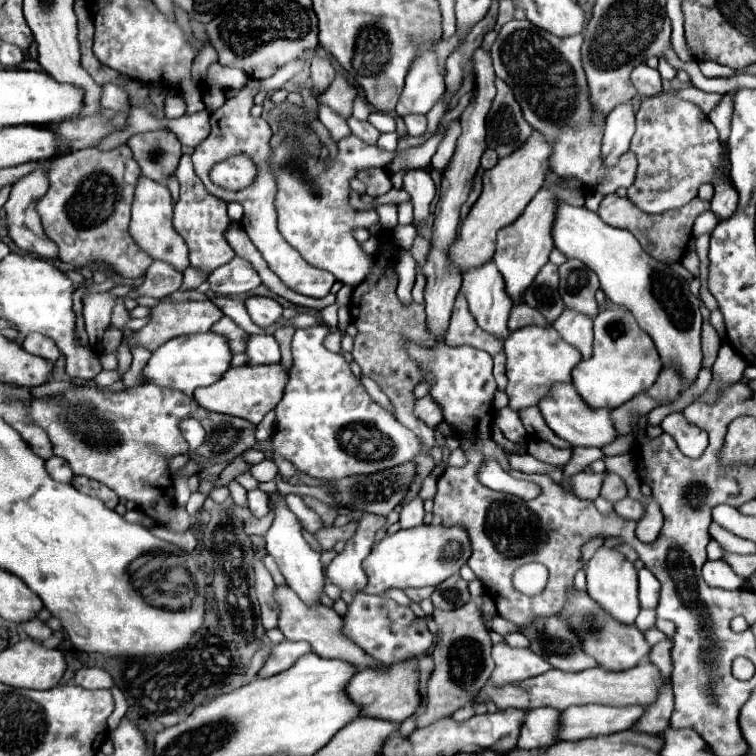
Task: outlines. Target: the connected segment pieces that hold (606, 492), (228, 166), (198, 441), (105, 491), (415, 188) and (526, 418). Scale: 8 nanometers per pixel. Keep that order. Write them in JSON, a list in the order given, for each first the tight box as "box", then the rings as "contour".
[{"box":[600,472,626,504],"contour":[[[606,472],[600,496],[604,496],[606,500],[610,500],[612,504],[616,504],[618,500],[622,500],[626,496],[626,484],[624,484],[624,480],[618,474]]]},{"box":[210,156,256,190],"contour":[[[232,156],[224,162],[218,162],[210,172],[210,178],[226,190],[246,188],[254,180],[254,176],[256,166],[254,162],[250,162],[248,156]]]},{"box":[180,418,204,452],"contour":[[[184,418],[180,422],[180,432],[186,432],[188,436],[184,436],[190,444],[190,452],[194,452],[204,442],[204,428],[194,420],[194,418]]]},{"box":[72,476,118,510],"contour":[[[76,476],[74,482],[72,482],[72,486],[74,486],[78,492],[82,492],[82,494],[100,498],[110,510],[114,510],[114,508],[118,506],[118,496],[116,496],[108,486],[104,486],[104,484],[98,482],[98,480],[90,480],[90,478],[86,478],[86,476]]]},{"box":[404,168,436,228],"contour":[[[414,168],[408,170],[404,174],[404,190],[412,196],[412,204],[414,204],[414,226],[422,228],[424,220],[430,214],[430,202],[436,194],[434,182],[430,178],[430,174],[422,168]]]},{"box":[520,406,572,448],"contour":[[[530,406],[530,408],[526,408],[526,410],[520,410],[520,418],[522,418],[524,428],[526,428],[526,432],[528,432],[530,438],[534,438],[534,440],[546,440],[546,442],[550,442],[550,444],[556,446],[556,448],[572,448],[566,440],[558,438],[558,436],[546,426],[546,422],[544,422],[538,406]]]}]

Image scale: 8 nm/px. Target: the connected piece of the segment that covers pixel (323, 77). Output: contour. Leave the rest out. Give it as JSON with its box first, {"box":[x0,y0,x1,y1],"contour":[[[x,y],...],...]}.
{"box":[310,56,334,94],"contour":[[[314,56],[310,72],[314,82],[314,94],[320,94],[322,90],[326,90],[334,80],[334,66],[326,56]]]}

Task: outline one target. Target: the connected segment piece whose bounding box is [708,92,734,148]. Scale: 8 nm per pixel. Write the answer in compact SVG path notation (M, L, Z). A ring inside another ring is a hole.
M728 92L728 94L724 94L722 96L722 100L720 100L720 104L708 114L708 118L710 118L710 122L716 126L716 130L718 130L718 134L720 134L720 140L722 140L722 146L726 148L726 142L728 142L728 134L730 134L730 118L732 118L732 110L734 110L734 106L732 106L732 94L734 92Z

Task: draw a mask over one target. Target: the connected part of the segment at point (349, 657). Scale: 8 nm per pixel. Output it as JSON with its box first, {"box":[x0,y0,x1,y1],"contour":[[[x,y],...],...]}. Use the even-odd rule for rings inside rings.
{"box":[274,584,378,666],"contour":[[[282,584],[282,586],[276,586],[276,592],[274,592],[274,598],[278,602],[278,608],[280,608],[280,616],[278,616],[278,628],[282,630],[282,634],[286,636],[286,640],[304,640],[312,646],[312,650],[316,650],[318,656],[322,658],[340,658],[340,660],[346,660],[354,666],[374,666],[378,664],[376,660],[372,660],[370,656],[366,656],[360,646],[356,646],[352,640],[344,638],[340,632],[342,632],[342,616],[338,616],[332,608],[326,608],[322,604],[314,604],[314,606],[308,606],[304,604],[296,594],[294,590],[290,590],[290,586]]]}

